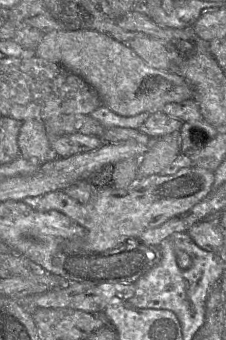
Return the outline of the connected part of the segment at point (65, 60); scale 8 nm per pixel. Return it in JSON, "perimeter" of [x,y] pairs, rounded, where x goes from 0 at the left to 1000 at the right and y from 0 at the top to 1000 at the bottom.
{"perimeter":[[[239,88],[190,103],[159,165],[252,185],[363,226],[438,279],[451,309],[535,341],[712,326],[743,303],[858,288],[858,262],[805,224],[655,194],[562,126],[434,91]]]}

